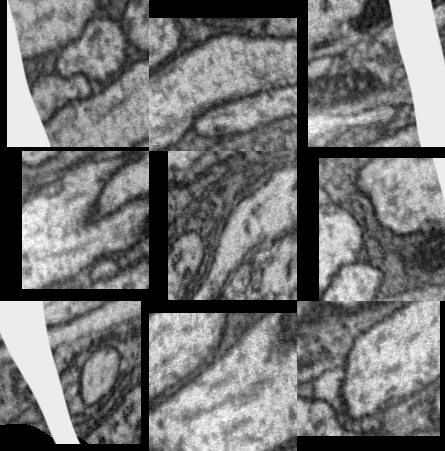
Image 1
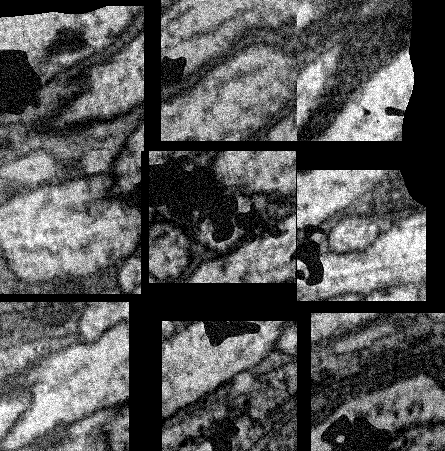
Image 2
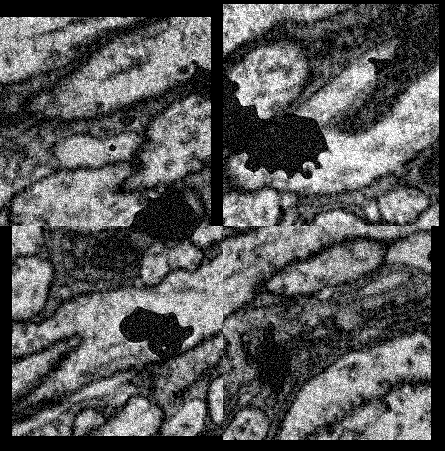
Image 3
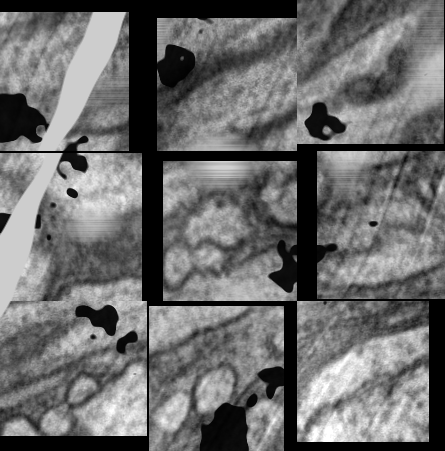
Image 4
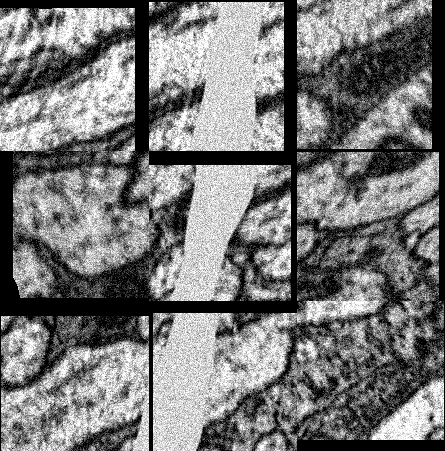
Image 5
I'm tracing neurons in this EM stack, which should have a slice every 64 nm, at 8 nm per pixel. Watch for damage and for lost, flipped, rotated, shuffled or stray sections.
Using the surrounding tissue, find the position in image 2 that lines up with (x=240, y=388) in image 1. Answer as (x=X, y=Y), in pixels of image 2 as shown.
(x=304, y=123)

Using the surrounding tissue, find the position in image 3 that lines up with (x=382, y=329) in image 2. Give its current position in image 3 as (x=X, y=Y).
(x=382, y=283)

